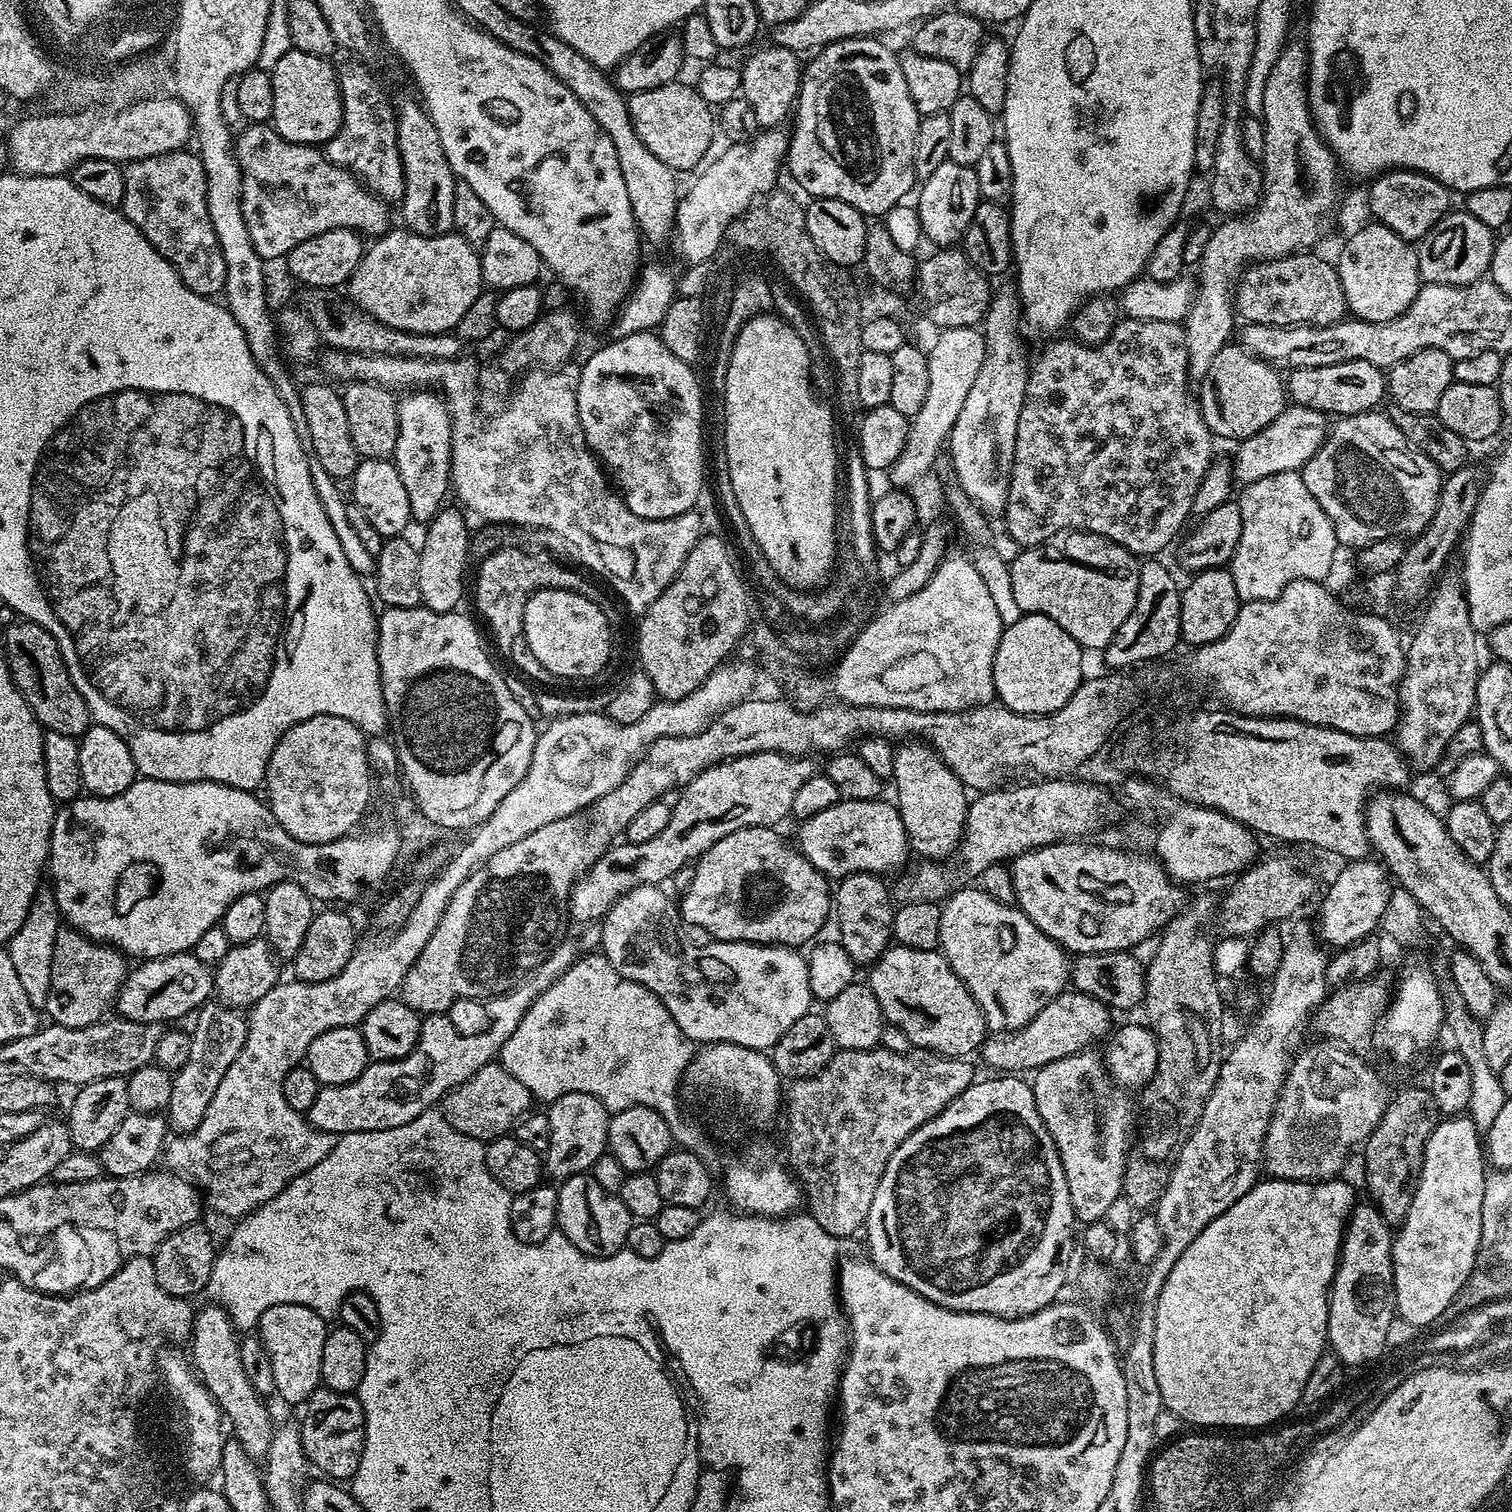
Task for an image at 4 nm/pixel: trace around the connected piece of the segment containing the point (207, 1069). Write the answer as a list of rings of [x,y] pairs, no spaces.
[[[209,1002],[195,1013],[195,1020],[196,1028],[191,1029],[190,1062],[173,1075],[174,1090],[166,1109],[166,1119],[176,1134],[192,1132],[198,1122],[202,1122],[206,1106],[210,1106],[210,1098],[214,1098],[222,1078],[226,1078],[226,1070],[230,1070],[230,1062],[234,1062],[234,1058],[242,1054],[242,1046],[246,1046],[248,1018],[241,1009]]]

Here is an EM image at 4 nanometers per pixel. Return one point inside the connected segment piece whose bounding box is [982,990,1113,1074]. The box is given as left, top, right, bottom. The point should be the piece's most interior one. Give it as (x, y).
(1071, 1022)

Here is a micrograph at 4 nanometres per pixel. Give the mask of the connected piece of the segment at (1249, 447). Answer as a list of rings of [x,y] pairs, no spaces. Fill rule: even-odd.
[[[1288,406],[1270,426],[1258,430],[1250,438],[1239,441],[1234,461],[1234,476],[1241,485],[1258,482],[1258,478],[1273,476],[1279,472],[1303,469],[1304,463],[1322,446],[1328,436],[1330,420],[1327,415],[1313,408]]]

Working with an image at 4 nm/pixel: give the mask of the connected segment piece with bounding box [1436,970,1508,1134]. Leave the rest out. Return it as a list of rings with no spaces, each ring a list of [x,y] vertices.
[[[1447,970],[1437,973],[1436,980],[1439,983],[1439,992],[1444,999],[1445,1025],[1448,1030],[1452,1030],[1453,1047],[1455,1051],[1462,1054],[1462,1058],[1465,1059],[1470,1069],[1471,1092],[1467,1115],[1471,1117],[1477,1131],[1486,1134],[1495,1119],[1498,1118],[1499,1111],[1502,1110],[1508,1097],[1502,1090],[1499,1075],[1486,1061],[1486,1053],[1483,1049],[1483,1023],[1468,1011],[1463,995],[1459,993],[1452,974]]]

